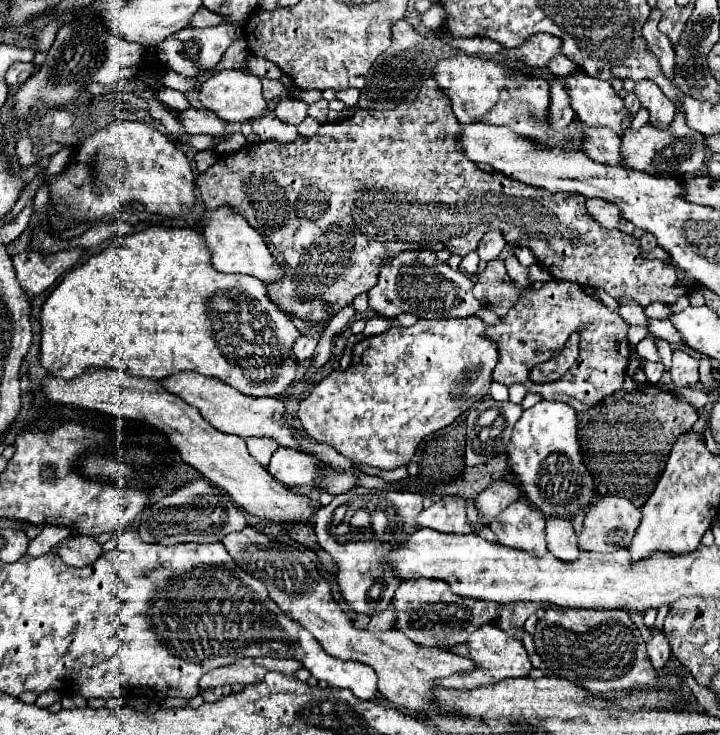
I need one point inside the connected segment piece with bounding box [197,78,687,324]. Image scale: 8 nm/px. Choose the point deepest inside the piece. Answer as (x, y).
(337, 205)

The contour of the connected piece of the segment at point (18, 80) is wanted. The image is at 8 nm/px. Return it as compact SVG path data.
M15 62L9 66L7 74L5 74L5 80L9 86L17 86L17 84L23 84L31 74L33 74L35 66L33 64L25 64L25 62Z

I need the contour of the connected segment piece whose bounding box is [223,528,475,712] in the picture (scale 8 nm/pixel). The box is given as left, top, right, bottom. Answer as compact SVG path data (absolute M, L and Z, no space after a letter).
M245 528L243 532L225 536L223 546L245 572L267 584L271 600L275 600L287 616L291 616L307 632L311 632L327 654L341 660L369 664L379 678L379 692L395 706L407 708L411 712L425 712L433 704L431 688L435 686L435 680L447 678L451 674L465 674L475 668L469 658L451 654L441 648L421 648L413 644L397 628L389 628L383 634L355 628L347 614L341 610L339 602L333 600L329 582L325 582L325 578L319 574L317 564L313 562L313 552L305 548L277 544L253 528Z

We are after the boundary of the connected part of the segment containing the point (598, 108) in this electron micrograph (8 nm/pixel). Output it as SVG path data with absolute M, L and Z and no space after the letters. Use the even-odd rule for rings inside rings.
M583 72L563 76L559 82L565 86L571 98L571 108L579 120L583 120L587 126L611 128L619 136L625 132L623 118L627 110L609 82L591 78Z

